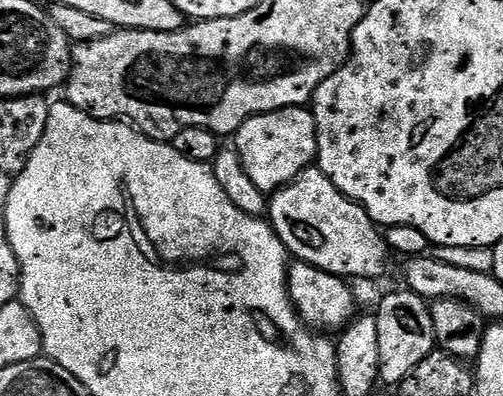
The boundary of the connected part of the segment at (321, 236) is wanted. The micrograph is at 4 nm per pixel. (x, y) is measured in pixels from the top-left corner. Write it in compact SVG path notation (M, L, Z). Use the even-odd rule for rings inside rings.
M320 167L304 169L291 184L272 194L267 201L267 220L277 232L277 237L283 242L286 250L296 260L311 267L346 279L381 277L389 269L391 250L385 243L382 230L370 219L364 207L356 205L351 198L339 191L339 187L335 187L335 183L331 183L331 179L327 179L327 175Z

